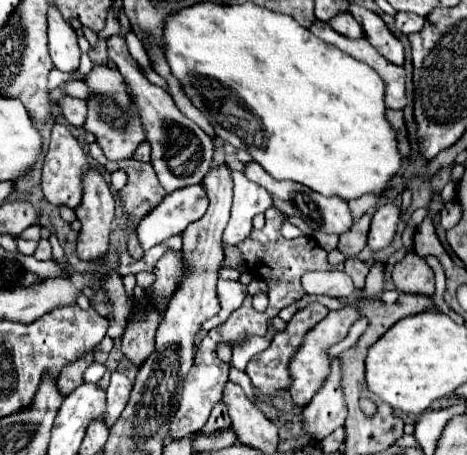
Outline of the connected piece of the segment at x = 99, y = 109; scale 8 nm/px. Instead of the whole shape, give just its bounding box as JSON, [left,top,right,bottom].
[83,67,145,161]

